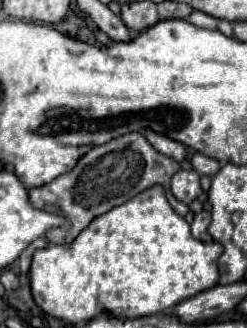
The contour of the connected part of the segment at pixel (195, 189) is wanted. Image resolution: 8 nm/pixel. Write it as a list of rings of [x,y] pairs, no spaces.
[[[179,170],[173,174],[171,178],[171,192],[177,200],[189,204],[193,202],[199,194],[201,194],[201,186],[199,186],[199,174],[195,174],[195,170]]]

